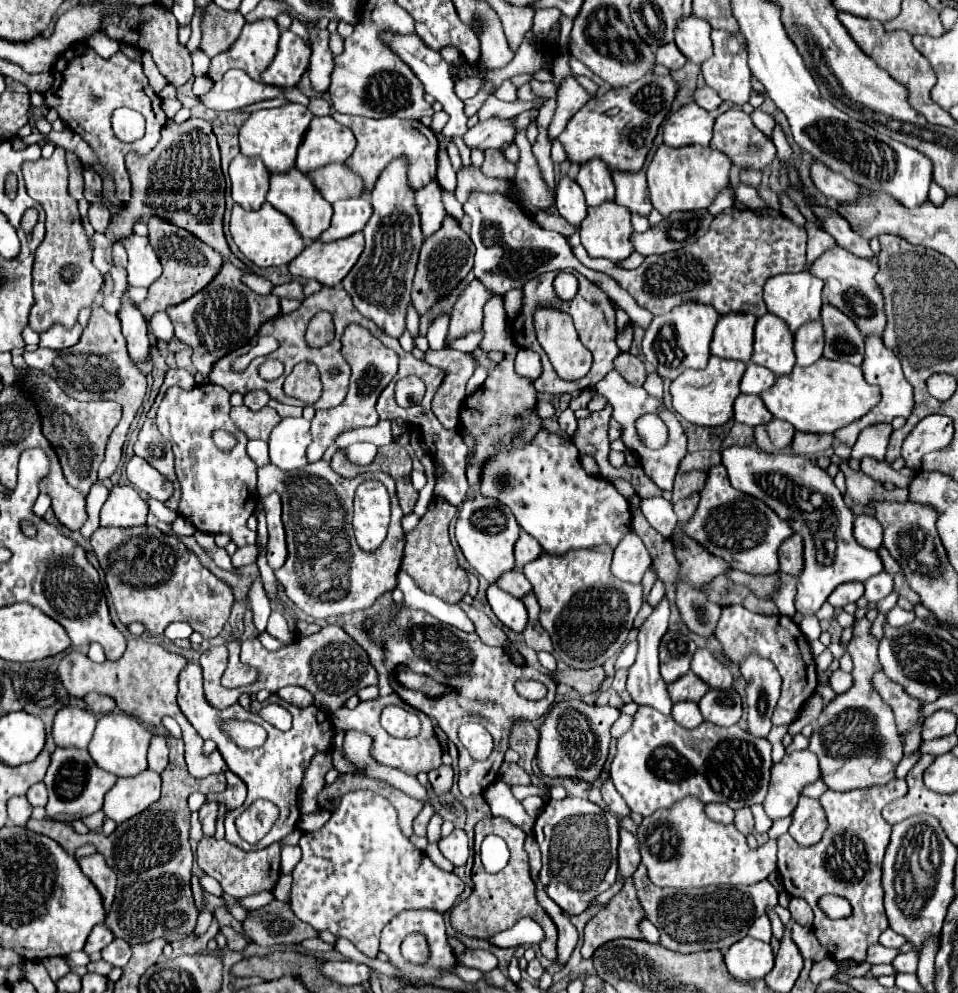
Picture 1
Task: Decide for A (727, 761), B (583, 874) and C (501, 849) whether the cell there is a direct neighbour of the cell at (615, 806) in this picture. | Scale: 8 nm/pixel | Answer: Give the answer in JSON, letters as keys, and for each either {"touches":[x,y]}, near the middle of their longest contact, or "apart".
{"A":{"touches":[621,795]},"B":{"touches":[614,814]},"C":"apart"}

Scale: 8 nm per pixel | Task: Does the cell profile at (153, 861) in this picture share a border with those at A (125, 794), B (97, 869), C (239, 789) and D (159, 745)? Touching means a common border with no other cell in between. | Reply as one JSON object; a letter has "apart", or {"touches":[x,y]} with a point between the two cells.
{"A":{"touches":[148,806]},"B":{"touches":[115,877]},"C":{"touches":[223,789]},"D":{"touches":[167,756]}}

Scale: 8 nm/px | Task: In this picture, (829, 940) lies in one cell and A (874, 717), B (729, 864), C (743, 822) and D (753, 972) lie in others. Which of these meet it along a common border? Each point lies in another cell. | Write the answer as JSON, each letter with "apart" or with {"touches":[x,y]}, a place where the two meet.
{"A":{"touches":[862,788]},"B":{"touches":[776,855]},"C":"apart","D":"apart"}

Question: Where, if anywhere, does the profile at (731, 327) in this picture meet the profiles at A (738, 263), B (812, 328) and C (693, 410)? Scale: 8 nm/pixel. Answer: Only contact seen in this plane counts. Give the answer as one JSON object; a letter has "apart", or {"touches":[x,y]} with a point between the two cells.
{"A":{"touches":[739,313]},"B":"apart","C":{"touches":[729,359]}}

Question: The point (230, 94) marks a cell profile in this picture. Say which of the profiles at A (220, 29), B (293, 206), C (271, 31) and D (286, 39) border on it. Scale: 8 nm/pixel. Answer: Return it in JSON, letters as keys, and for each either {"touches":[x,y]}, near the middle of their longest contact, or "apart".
{"A":"apart","B":"apart","C":{"touches":[242,71]},"D":{"touches":[272,84]}}

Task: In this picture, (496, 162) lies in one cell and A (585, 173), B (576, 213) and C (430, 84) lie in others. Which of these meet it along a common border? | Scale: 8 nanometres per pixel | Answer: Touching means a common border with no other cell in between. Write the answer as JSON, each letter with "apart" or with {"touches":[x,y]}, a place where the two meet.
{"A":"apart","B":"apart","C":"apart"}

